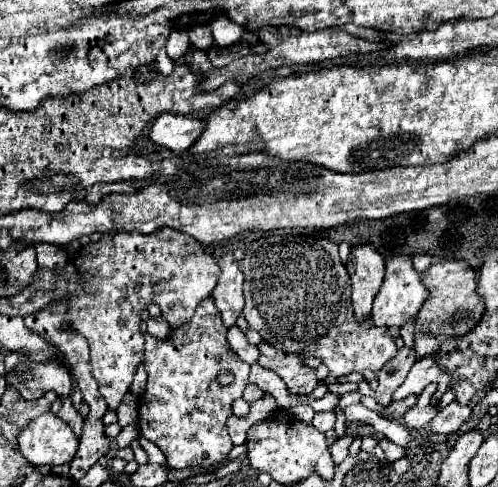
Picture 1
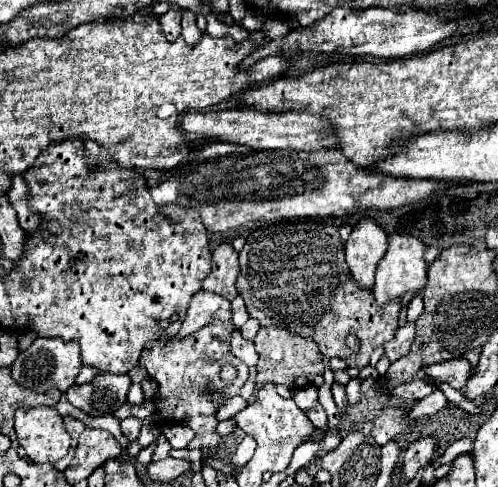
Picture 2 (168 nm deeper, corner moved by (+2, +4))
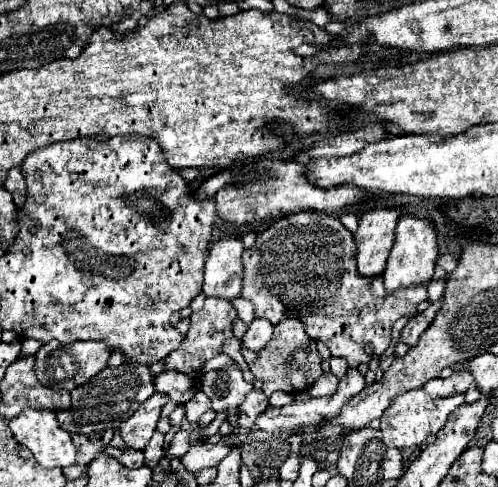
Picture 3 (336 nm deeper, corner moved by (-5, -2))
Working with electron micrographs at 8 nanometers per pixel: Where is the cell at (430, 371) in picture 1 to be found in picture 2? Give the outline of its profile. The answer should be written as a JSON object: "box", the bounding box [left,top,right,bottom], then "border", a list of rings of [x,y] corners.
{"box":[421,359,473,389],"border":[[[449,359],[449,361],[441,361],[437,365],[425,365],[425,369],[421,369],[421,371],[431,379],[451,385],[453,389],[463,389],[465,381],[473,373],[473,369],[469,367],[469,363],[465,359]]]}

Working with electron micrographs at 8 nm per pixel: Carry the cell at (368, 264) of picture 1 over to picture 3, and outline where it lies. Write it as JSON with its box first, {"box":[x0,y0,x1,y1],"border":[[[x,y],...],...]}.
{"box":[354,209,398,277],"border":[[[372,209],[358,221],[354,241],[358,247],[358,273],[364,277],[382,275],[390,247],[394,243],[394,229],[398,223],[396,209]]]}

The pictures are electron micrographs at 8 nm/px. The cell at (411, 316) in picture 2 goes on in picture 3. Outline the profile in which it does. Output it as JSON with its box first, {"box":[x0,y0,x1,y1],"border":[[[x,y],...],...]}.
{"box":[426,279,446,303],"border":[[[430,279],[426,283],[426,287],[428,287],[428,301],[430,303],[438,303],[442,299],[442,295],[444,295],[444,283],[446,283],[446,279]]]}

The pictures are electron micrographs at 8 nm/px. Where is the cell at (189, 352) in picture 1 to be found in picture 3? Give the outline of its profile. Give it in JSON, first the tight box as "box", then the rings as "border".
{"box":[164,299,236,379],"border":[[[206,299],[204,307],[190,315],[190,329],[186,331],[182,345],[164,359],[166,369],[176,369],[176,371],[186,373],[190,379],[196,379],[200,375],[200,367],[204,365],[204,361],[222,353],[222,343],[232,337],[232,319],[234,317],[236,317],[236,309],[232,307],[230,301]]]}

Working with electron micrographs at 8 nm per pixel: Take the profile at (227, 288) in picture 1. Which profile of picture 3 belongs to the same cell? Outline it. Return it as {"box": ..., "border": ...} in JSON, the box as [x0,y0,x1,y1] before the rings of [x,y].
{"box":[204,235,242,301],"border":[[[236,235],[220,237],[206,259],[204,295],[232,301],[242,289],[242,239]]]}

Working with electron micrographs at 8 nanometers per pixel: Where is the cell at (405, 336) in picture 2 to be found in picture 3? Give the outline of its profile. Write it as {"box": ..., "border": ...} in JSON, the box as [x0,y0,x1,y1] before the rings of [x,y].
{"box":[400,303,440,347],"border":[[[440,303],[430,305],[426,311],[422,311],[418,317],[414,317],[414,319],[404,327],[404,331],[400,333],[400,335],[402,335],[402,341],[414,347],[414,345],[418,343],[422,331],[426,331],[428,325],[430,325],[430,321],[436,317],[436,311],[440,311]]]}

